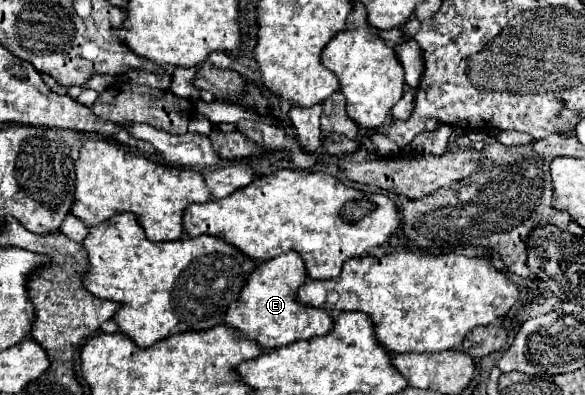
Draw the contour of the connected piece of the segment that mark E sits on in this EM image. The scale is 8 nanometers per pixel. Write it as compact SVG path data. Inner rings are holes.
M296 252L280 254L272 260L260 262L248 276L238 300L228 306L224 324L228 328L234 328L240 338L252 340L264 350L282 348L298 340L310 340L314 336L324 336L328 328L332 328L330 316L324 310L304 308L296 304L296 290L304 282L304 262L300 262L300 256L296 256Z

